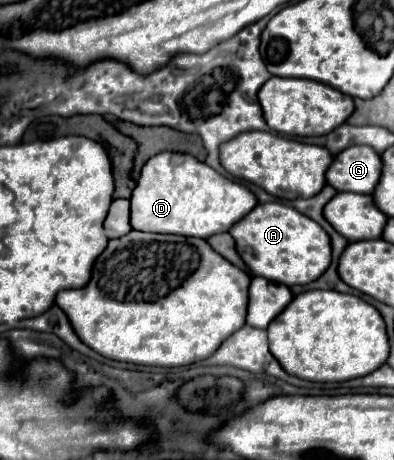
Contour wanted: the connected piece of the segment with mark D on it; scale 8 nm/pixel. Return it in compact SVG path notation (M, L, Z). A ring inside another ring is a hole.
M159 152L141 168L129 202L129 220L135 230L209 238L213 234L227 232L235 222L251 212L251 208L255 208L257 198L243 184L221 176L191 154Z

